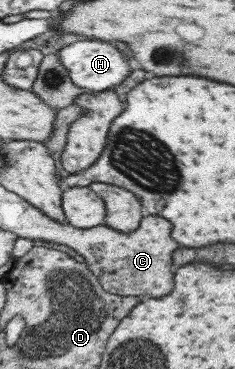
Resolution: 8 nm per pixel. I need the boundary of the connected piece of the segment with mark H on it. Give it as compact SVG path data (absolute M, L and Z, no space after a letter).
M98 39L74 42L67 40L58 50L58 55L60 55L60 63L68 71L68 77L70 77L72 84L82 88L84 91L112 90L126 80L134 66L134 64L128 64L128 60L130 60L128 54L122 54L116 46Z

